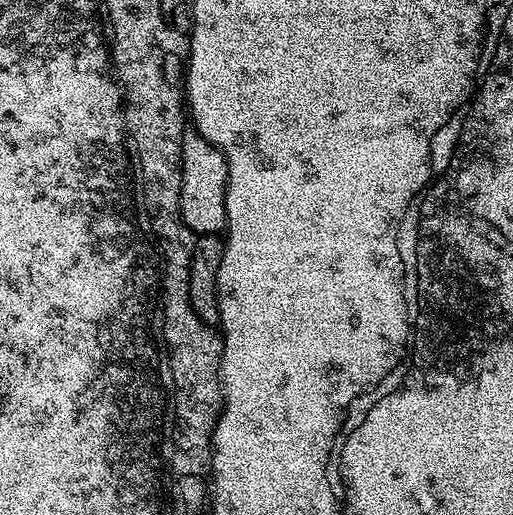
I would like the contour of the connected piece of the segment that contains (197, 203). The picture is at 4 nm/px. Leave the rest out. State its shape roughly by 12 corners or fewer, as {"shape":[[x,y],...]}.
{"shape":[[197,131],[181,142],[185,226],[227,226],[227,159]]}

